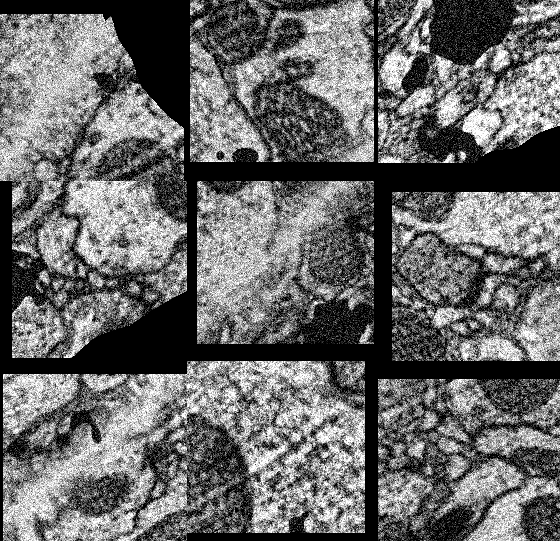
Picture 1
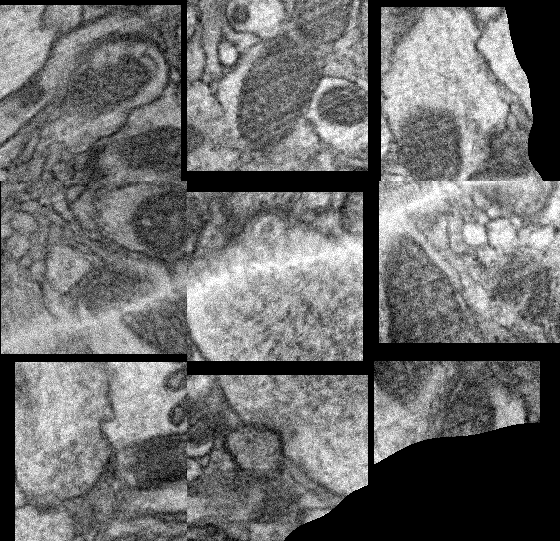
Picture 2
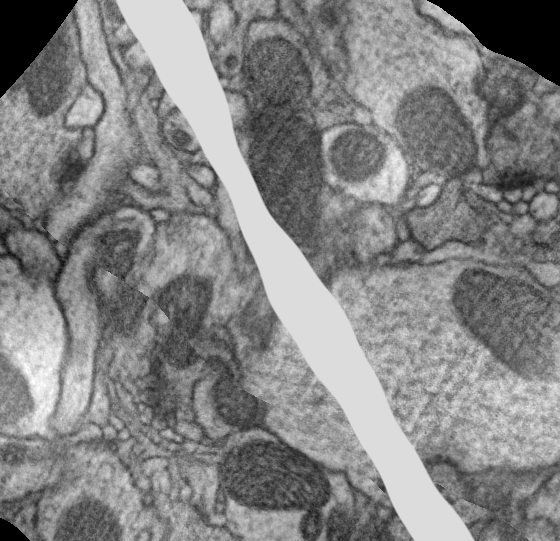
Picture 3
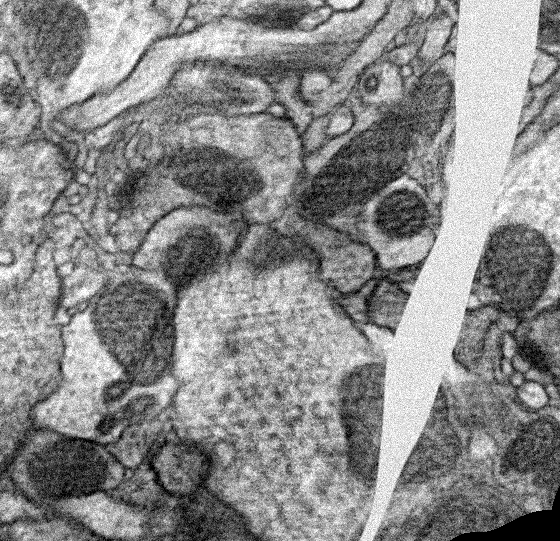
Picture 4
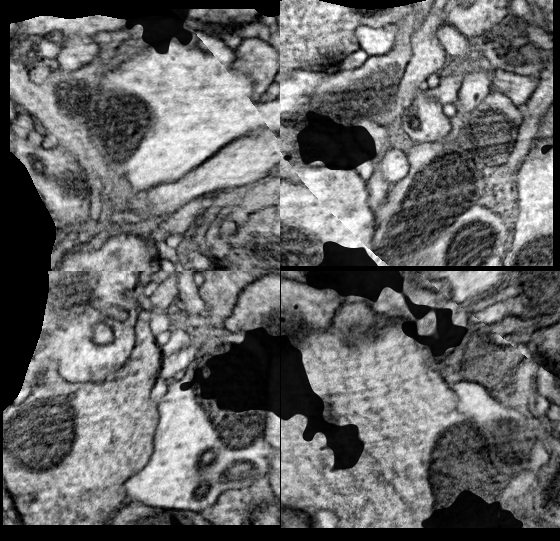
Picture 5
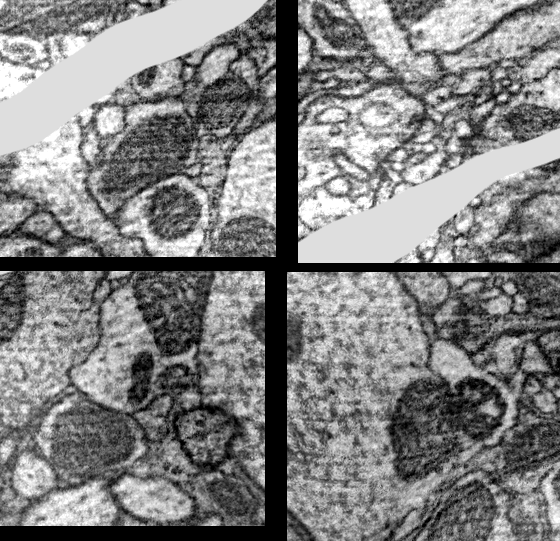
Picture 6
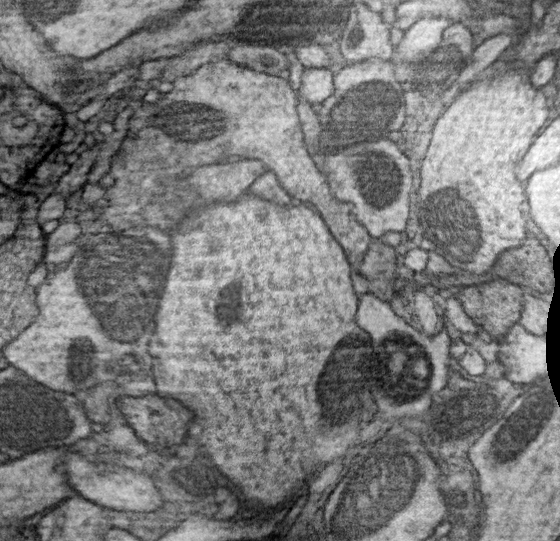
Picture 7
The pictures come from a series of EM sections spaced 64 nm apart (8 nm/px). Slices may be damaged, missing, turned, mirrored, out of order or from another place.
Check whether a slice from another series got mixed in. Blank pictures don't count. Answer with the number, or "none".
none

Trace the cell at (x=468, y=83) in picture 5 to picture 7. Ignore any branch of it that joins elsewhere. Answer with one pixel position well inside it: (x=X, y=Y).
(x=424, y=37)

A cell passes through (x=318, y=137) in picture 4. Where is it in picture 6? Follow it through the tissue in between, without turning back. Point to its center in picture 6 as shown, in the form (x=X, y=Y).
(x=91, y=145)

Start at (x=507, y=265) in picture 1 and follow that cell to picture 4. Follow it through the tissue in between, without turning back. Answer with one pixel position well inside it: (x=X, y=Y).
(x=357, y=304)

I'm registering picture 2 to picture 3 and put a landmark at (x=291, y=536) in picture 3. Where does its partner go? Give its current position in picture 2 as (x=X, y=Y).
(x=154, y=377)

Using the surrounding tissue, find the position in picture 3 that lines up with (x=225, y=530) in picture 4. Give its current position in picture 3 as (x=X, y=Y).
(x=511, y=483)

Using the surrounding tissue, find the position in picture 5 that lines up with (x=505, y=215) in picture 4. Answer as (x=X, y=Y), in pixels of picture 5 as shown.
(x=538, y=227)

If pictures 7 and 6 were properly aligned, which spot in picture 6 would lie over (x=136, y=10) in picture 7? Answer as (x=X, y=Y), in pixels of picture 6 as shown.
(x=495, y=8)

